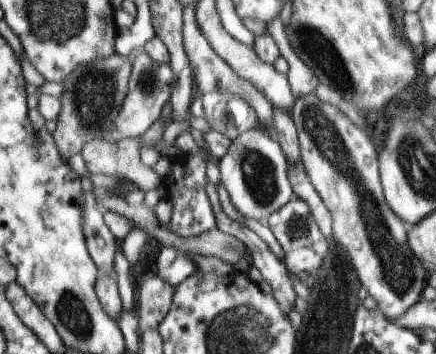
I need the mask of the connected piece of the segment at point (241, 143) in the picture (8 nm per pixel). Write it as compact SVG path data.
M259 128L249 129L243 135L231 141L231 147L225 157L218 161L220 183L228 194L229 202L245 219L255 219L260 223L268 223L270 215L287 205L295 195L293 184L288 174L288 159L276 137L267 135Z

